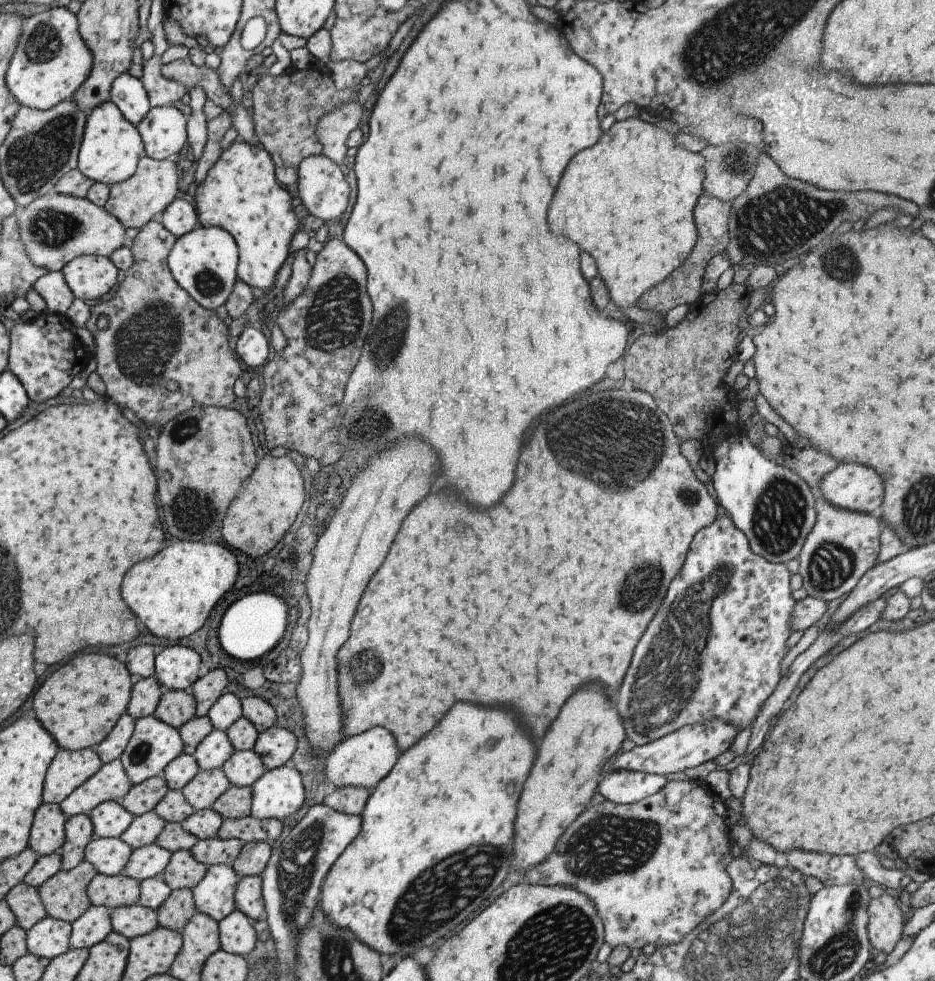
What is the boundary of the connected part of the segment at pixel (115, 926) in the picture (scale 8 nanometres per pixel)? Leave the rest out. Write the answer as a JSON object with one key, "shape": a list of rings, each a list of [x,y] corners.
{"shape":[[[134,905],[114,908],[110,911],[111,928],[114,933],[132,939],[148,932],[158,926],[156,912],[153,909]]]}

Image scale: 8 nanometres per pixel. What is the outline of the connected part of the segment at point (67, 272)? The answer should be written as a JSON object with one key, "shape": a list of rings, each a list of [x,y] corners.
{"shape":[[[79,255],[62,266],[63,280],[74,298],[97,302],[115,287],[117,269],[107,257]]]}

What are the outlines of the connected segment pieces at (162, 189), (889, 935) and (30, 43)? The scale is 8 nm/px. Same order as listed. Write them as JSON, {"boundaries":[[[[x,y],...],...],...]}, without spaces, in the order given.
{"boundaries":[[[[141,157],[133,174],[123,182],[109,186],[109,194],[102,206],[124,228],[141,228],[153,218],[158,218],[162,210],[175,199],[179,183],[177,182],[177,166],[172,161],[163,159],[156,161],[149,157]]],[[[882,893],[870,898],[866,908],[866,935],[873,953],[893,950],[895,943],[901,938],[903,926],[901,912],[895,905],[893,897]]],[[[55,6],[23,19],[4,78],[19,105],[44,111],[71,99],[91,67],[92,54],[78,33],[76,15],[66,7]]]]}

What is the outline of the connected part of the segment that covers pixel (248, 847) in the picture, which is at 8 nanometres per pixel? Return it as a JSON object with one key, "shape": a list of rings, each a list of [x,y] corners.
{"shape":[[[244,843],[232,862],[232,869],[240,878],[247,875],[260,875],[267,864],[272,849],[266,843]]]}

